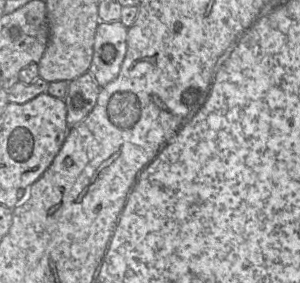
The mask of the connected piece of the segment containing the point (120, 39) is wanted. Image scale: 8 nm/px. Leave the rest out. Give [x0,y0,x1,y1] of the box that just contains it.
[89,21,128,87]

